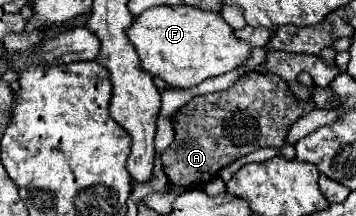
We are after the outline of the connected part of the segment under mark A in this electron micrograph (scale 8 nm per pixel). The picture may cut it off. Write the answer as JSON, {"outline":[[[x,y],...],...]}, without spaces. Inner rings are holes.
{"outline":[[[244,74],[232,88],[218,94],[194,96],[176,112],[172,120],[176,130],[174,142],[160,154],[164,174],[172,186],[202,188],[222,168],[260,148],[278,148],[278,156],[294,160],[296,152],[286,136],[290,126],[310,110],[314,110],[312,102],[296,98],[280,76]]]}

